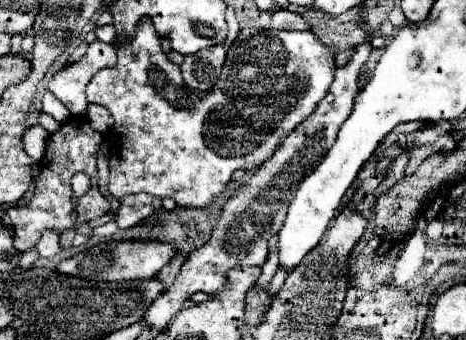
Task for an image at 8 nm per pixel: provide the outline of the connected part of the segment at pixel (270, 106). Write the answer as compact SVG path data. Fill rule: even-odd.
M141 18L137 28L135 28L135 36L133 38L123 38L121 34L115 36L115 52L117 52L117 64L113 68L105 68L101 72L97 72L89 86L87 86L87 100L93 104L101 104L105 106L113 120L115 120L115 134L121 140L121 148L115 148L115 154L111 158L111 178L109 178L109 192L121 202L127 194L137 194L137 192L149 192L157 198L171 198L175 200L179 206L185 208L205 208L209 206L231 182L231 176L235 170L253 170L257 166L261 166L265 160L269 160L269 156L273 156L273 152L277 150L277 146L293 132L293 128L297 124L301 124L301 120L305 120L317 106L317 102L325 96L325 92L329 90L331 82L333 82L333 74L335 74L335 54L333 48L325 46L313 32L287 32L287 30L263 30L263 28L243 28L237 36L237 40L227 48L227 60L221 72L221 80L217 82L217 90L211 92L199 92L193 94L191 88L183 86L183 76L181 76L181 68L177 64L173 64L167 54L163 54L161 50L161 40L151 24L149 18Z

